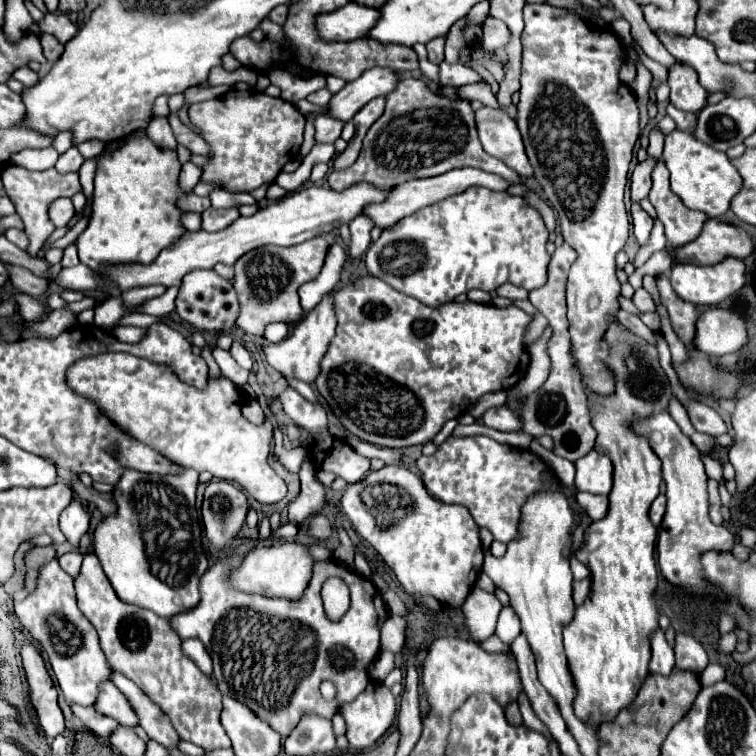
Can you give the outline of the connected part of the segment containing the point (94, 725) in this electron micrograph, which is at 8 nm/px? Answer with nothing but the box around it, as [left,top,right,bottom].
[69,704,119,738]

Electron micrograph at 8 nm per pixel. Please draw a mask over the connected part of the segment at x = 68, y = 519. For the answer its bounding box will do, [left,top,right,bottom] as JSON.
[59,498,89,546]

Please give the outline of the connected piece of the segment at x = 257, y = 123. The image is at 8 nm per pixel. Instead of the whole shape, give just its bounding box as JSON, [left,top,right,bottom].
[189,90,305,192]

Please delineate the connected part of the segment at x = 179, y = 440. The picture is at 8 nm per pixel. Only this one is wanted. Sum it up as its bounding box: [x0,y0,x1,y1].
[67,352,287,504]

